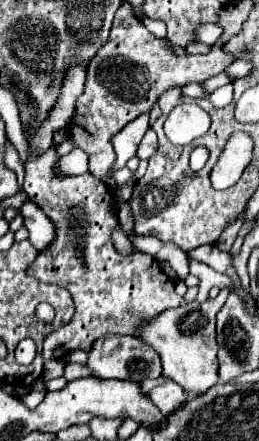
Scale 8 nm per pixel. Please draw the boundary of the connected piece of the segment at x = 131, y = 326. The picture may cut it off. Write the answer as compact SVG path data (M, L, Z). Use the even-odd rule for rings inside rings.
M29 147L23 185L29 197L55 223L57 233L53 245L37 255L27 273L43 283L53 283L67 289L75 303L73 319L45 339L45 361L61 359L61 349L65 353L73 349L91 351L93 343L109 333L139 335L139 327L143 323L157 317L163 309L179 307L183 303L183 297L175 293L175 283L159 269L155 257L147 253L123 257L115 251L111 243L111 229L117 225L113 191L103 181L89 177L89 173L59 179L55 175L57 161L59 157L55 147L43 155L37 155Z

